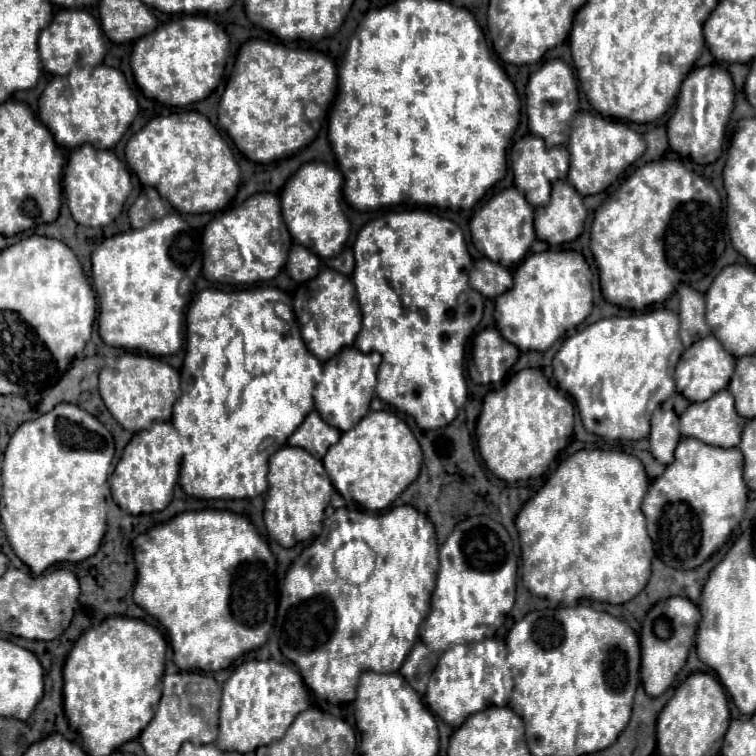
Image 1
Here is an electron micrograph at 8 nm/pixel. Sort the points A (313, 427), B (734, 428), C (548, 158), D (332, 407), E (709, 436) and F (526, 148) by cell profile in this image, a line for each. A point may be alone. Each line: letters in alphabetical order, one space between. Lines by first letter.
A
B E
C F
D

